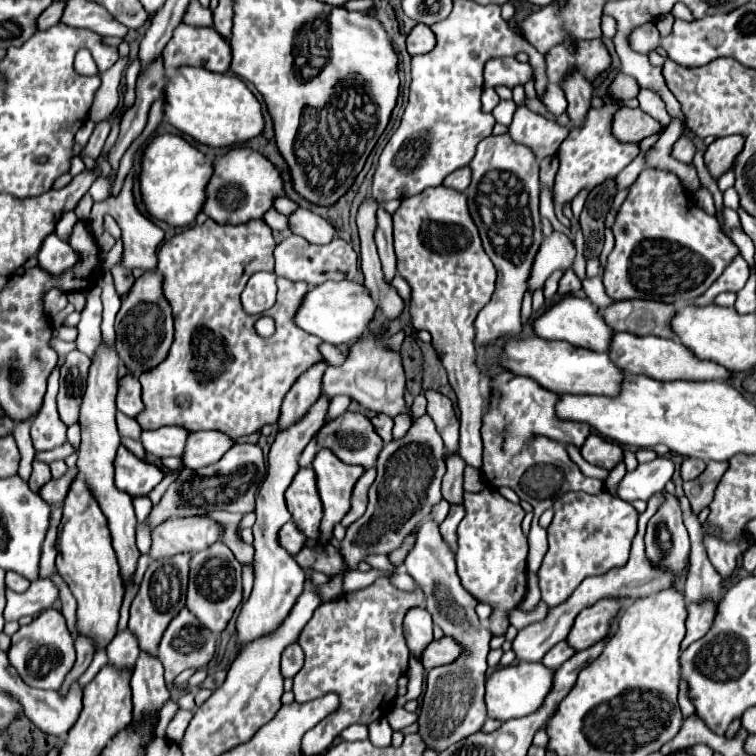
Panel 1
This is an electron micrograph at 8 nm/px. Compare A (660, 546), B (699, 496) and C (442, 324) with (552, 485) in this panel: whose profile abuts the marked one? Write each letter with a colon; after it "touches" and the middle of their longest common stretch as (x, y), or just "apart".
A: apart
B: apart
C: touches (481, 441)

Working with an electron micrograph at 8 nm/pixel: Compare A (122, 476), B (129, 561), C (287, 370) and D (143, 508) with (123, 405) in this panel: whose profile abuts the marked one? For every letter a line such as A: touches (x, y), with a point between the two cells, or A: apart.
A: apart
B: touches (116, 397)
C: touches (141, 397)
D: apart

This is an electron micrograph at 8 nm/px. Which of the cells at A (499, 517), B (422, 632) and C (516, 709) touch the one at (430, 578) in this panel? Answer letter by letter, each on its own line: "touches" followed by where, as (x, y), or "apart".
A: touches (462, 583)
B: touches (430, 615)
C: touches (483, 698)

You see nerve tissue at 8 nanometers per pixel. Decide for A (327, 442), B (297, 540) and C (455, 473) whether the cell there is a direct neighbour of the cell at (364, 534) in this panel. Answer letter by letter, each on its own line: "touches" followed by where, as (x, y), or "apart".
A: touches (378, 454)
B: apart
C: touches (441, 480)

